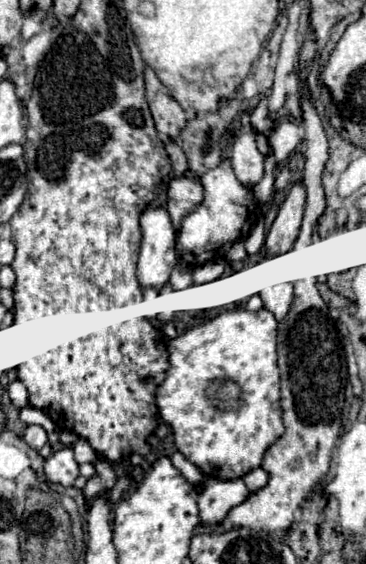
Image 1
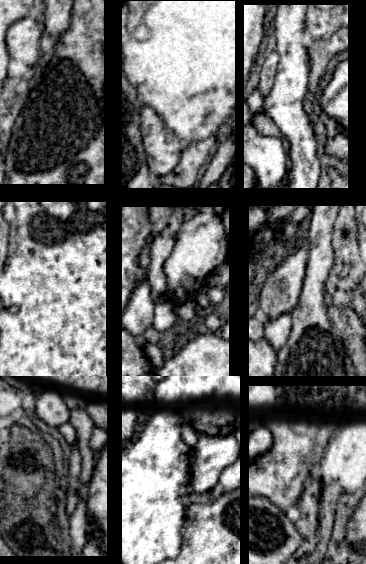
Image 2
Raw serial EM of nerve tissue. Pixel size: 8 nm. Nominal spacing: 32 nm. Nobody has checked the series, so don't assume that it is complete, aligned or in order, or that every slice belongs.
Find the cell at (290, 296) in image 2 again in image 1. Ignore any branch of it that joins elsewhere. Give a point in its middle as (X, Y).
(284, 233)

